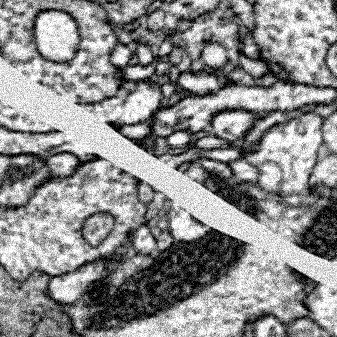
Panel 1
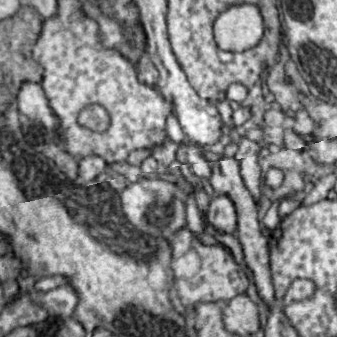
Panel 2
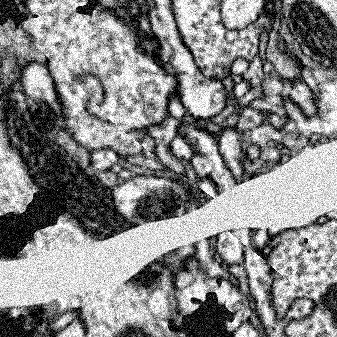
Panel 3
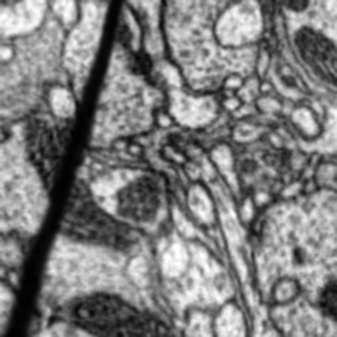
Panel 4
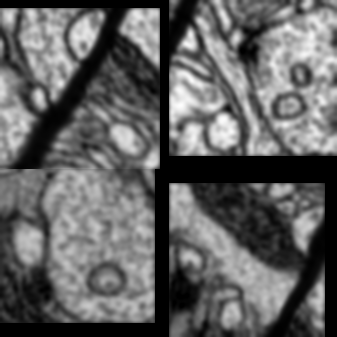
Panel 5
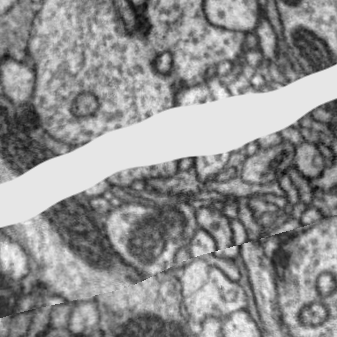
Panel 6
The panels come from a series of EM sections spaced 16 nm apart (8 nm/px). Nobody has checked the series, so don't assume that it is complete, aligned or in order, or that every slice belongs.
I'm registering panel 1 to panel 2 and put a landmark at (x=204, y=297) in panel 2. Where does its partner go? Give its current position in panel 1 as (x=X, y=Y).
(x=308, y=168)

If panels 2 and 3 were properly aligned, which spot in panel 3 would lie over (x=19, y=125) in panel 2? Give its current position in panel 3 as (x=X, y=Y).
(x=27, y=110)

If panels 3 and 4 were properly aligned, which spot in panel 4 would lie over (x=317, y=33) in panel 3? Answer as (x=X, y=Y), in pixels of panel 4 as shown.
(x=326, y=62)

